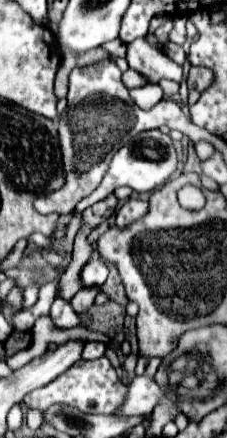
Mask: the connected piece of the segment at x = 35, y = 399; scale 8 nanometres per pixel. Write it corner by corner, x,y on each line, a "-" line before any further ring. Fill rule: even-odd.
100,357
96,361
74,363
68,371
58,375
48,385
28,393
22,403
30,409
40,409
40,411
46,411
54,403
64,403
64,405
70,405
74,409
80,409
82,413
94,413
94,415
106,413
106,415
110,415
116,409
116,405
122,403
124,395
126,395
126,385
118,381
118,375
116,375
112,363
106,357

